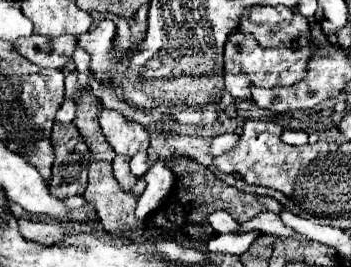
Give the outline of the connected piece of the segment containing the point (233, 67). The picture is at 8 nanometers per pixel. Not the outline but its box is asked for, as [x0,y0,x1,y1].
[225,32,311,100]

